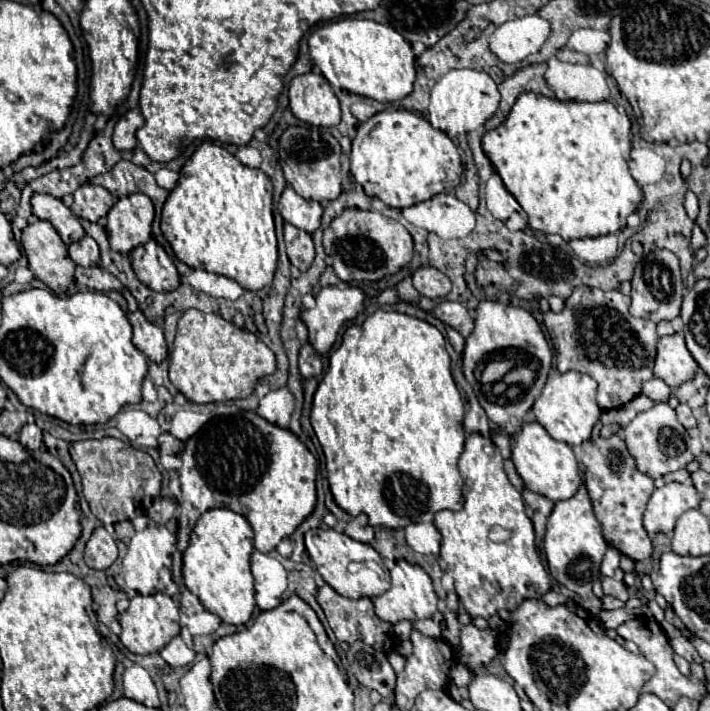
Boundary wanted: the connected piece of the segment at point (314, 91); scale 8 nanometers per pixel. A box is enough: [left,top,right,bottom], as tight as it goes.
[288,74,340,126]

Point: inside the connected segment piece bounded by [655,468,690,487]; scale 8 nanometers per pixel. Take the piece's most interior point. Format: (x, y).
(682, 475)

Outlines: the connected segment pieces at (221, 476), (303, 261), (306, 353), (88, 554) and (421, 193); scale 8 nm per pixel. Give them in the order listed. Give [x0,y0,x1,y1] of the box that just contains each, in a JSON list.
[[178,410,316,552],[284,224,314,272],[298,342,322,378],[84,526,118,570],[350,110,462,210]]

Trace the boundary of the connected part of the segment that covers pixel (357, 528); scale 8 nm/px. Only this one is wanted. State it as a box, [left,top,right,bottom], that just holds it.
[344,514,374,542]

